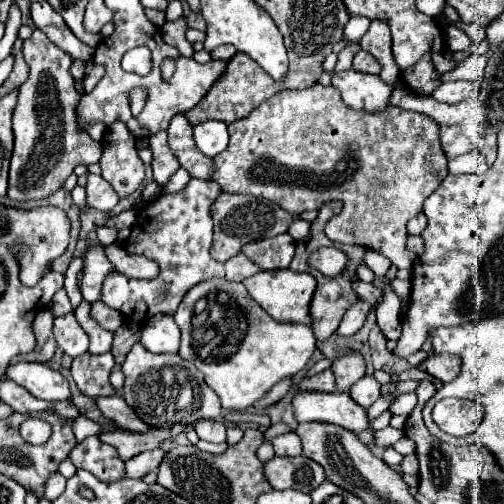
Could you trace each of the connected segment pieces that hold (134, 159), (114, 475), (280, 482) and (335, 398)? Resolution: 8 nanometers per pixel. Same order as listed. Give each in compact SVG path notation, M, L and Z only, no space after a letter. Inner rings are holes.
M107 128L101 142L101 176L113 186L119 198L127 198L145 180L145 164L137 154L135 136L127 128Z
M89 436L83 442L79 442L71 450L69 460L77 470L87 470L103 482L125 478L125 464L115 452L115 448L103 444L97 436Z
M275 456L265 464L265 476L275 490L301 490L313 492L325 482L325 470L307 456L279 458Z
M297 392L293 398L293 408L299 422L331 422L353 434L369 428L367 410L359 406L349 394Z

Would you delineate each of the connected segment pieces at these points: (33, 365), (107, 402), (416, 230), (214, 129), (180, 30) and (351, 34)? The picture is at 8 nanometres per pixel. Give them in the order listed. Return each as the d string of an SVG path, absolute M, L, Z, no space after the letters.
M19 362L7 368L7 378L27 388L35 398L41 400L67 400L71 398L69 382L59 370L39 362Z
M117 394L109 398L97 398L97 406L103 412L103 416L113 420L121 430L131 430L131 432L151 430L151 426L143 424L143 420L139 420L139 416L135 416L135 412L127 406L127 402Z
M419 214L419 216L415 216L415 218L407 224L407 232L409 232L411 236L419 236L419 234L425 230L425 226L427 226L427 216L425 216L425 214Z
M203 122L203 124L195 126L195 142L197 142L197 148L203 154L207 154L211 158L217 156L229 144L227 124L223 124L223 122Z
M185 16L177 18L175 22L165 22L163 24L163 40L169 44L169 46L175 46L179 50L181 56L193 56L193 46L191 42L185 38L185 32L187 32L187 20Z
M363 16L349 18L349 22L345 24L345 38L359 42L363 38L363 34L369 30L369 24L371 24L371 20L363 18Z

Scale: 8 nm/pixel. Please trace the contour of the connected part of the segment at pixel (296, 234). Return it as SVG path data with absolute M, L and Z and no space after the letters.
M295 218L295 220L293 220L293 224L289 226L287 234L289 234L295 242L299 242L299 240L303 240L303 238L307 236L309 228L311 228L311 224L309 224L309 222L305 222L305 220L301 220L301 218Z

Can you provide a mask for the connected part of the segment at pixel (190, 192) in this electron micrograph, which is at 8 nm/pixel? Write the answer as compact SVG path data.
M191 178L185 190L165 194L155 202L145 204L141 208L143 212L139 210L137 222L131 226L131 238L125 242L125 250L131 254L143 254L145 258L153 258L161 268L159 276L153 280L133 280L113 272L103 284L103 302L123 312L127 322L145 324L155 314L175 314L187 290L203 280L219 276L225 280L243 282L251 274L259 272L259 266L243 254L237 254L227 262L217 262L211 258L213 222L209 212L213 200L219 194L221 188L219 184L215 184L215 180Z

